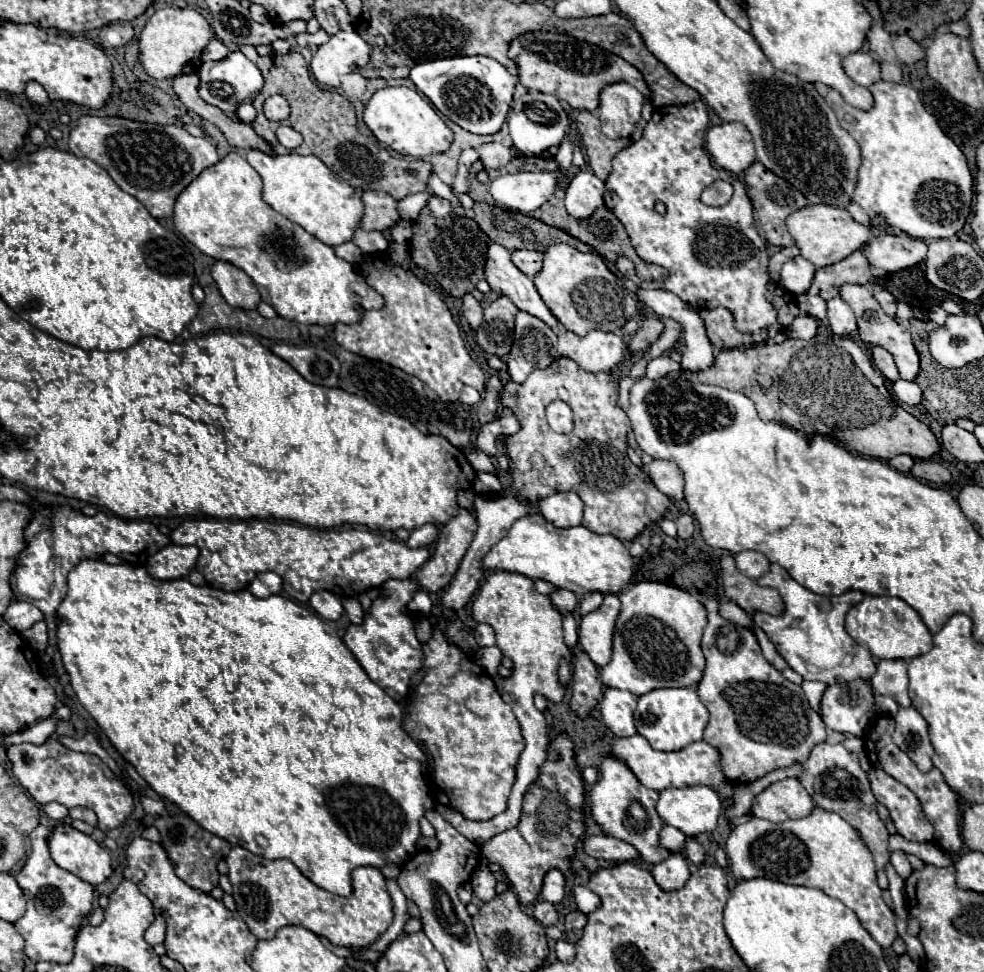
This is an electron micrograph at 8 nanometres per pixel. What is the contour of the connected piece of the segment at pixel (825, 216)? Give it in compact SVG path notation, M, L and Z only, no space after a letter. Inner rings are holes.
M823 203L807 205L807 207L791 213L787 217L787 229L789 229L791 237L795 239L795 245L799 247L801 257L807 259L809 263L813 263L815 267L825 267L825 265L845 259L853 251L861 249L873 237L871 229L855 223L851 219L851 215L847 213L847 209L827 207Z

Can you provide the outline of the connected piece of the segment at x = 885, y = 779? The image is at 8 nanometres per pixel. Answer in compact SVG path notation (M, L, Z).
M883 769L869 771L869 779L875 799L889 809L897 833L909 841L931 843L933 827L927 821L919 799L903 783L887 775Z

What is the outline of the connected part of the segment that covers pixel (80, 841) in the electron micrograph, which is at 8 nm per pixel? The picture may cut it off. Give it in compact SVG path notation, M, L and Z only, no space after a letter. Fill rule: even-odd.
M61 825L53 831L49 849L53 861L61 869L77 875L93 887L103 883L113 873L109 853L89 835L69 825Z

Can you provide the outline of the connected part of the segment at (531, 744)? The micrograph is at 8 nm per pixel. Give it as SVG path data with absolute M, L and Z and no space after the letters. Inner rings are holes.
M495 571L487 577L487 581L481 585L479 593L475 595L473 601L473 619L477 623L487 623L493 627L497 635L497 647L505 657L513 661L513 669L509 677L499 677L495 675L495 687L503 701L513 707L513 715L517 717L521 725L521 733L525 737L525 749L519 757L517 765L517 779L509 795L509 805L503 815L497 815L489 821L469 821L465 819L459 811L445 807L441 803L435 803L435 809L469 841L483 845L491 837L515 827L519 823L521 815L521 803L527 787L535 783L539 775L539 767L545 761L545 751L547 751L547 723L541 711L535 709L533 705L533 695L543 693L549 701L561 701L565 695L565 687L557 683L557 665L561 657L571 657L571 649L567 649L563 641L563 627L561 627L561 613L551 605L547 595L541 595L535 591L533 581L525 575L519 573L509 573L509 571Z

